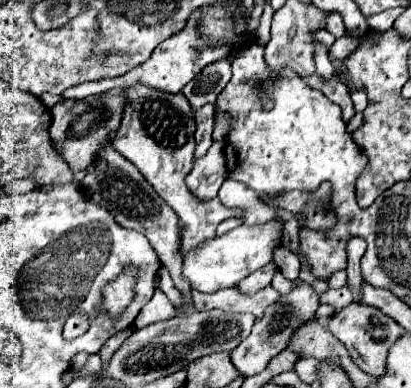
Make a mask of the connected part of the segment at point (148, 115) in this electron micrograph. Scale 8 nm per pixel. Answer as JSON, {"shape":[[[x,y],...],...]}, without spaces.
{"shape":[[[137,84],[127,90],[127,100],[121,128],[113,136],[113,148],[131,160],[147,182],[159,192],[159,196],[163,196],[163,200],[177,212],[181,224],[185,226],[181,252],[189,252],[203,240],[215,236],[215,228],[223,220],[239,218],[239,210],[223,206],[219,198],[195,200],[185,184],[185,176],[193,168],[195,118],[193,108],[187,104],[183,94],[165,94]]]}

